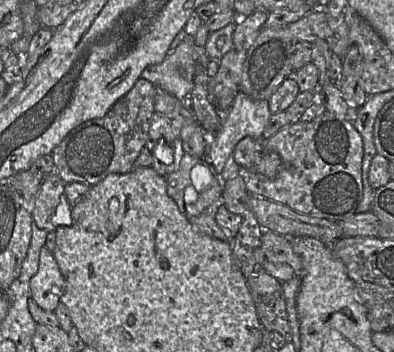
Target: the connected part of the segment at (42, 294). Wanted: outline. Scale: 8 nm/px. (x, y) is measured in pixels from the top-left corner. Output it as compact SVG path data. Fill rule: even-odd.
M45 246L40 249L38 271L30 279L30 294L35 303L45 311L54 312L60 303L64 277L53 256Z

